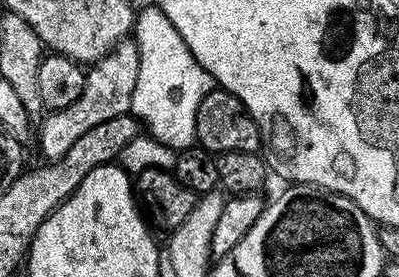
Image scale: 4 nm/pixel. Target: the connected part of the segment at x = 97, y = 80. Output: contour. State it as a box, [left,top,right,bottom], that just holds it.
[39,40,139,162]

